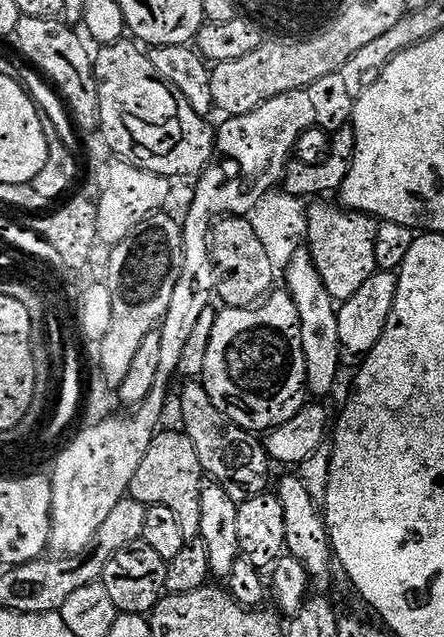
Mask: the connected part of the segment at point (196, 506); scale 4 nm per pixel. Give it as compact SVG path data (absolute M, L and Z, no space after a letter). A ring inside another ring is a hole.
M180 429L169 430L166 434L158 432L153 435L147 456L143 456L143 464L139 464L131 480L128 497L148 507L171 508L171 512L179 516L179 524L183 524L183 536L188 540L198 537L201 532L199 518L202 485L203 471L199 464L199 452L195 452L195 444L191 444L189 437Z

